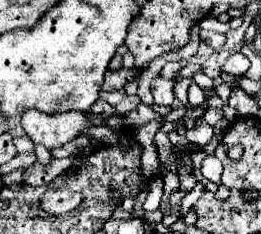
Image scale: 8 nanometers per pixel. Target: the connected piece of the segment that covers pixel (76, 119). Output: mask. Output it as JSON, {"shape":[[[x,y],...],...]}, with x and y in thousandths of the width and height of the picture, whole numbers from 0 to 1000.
{"shape":[[[107,466],[92,474],[77,526],[100,577],[130,611],[169,620],[176,637],[215,637],[253,620],[330,543],[330,509],[299,474],[261,474],[253,491],[176,491],[176,483]]]}

